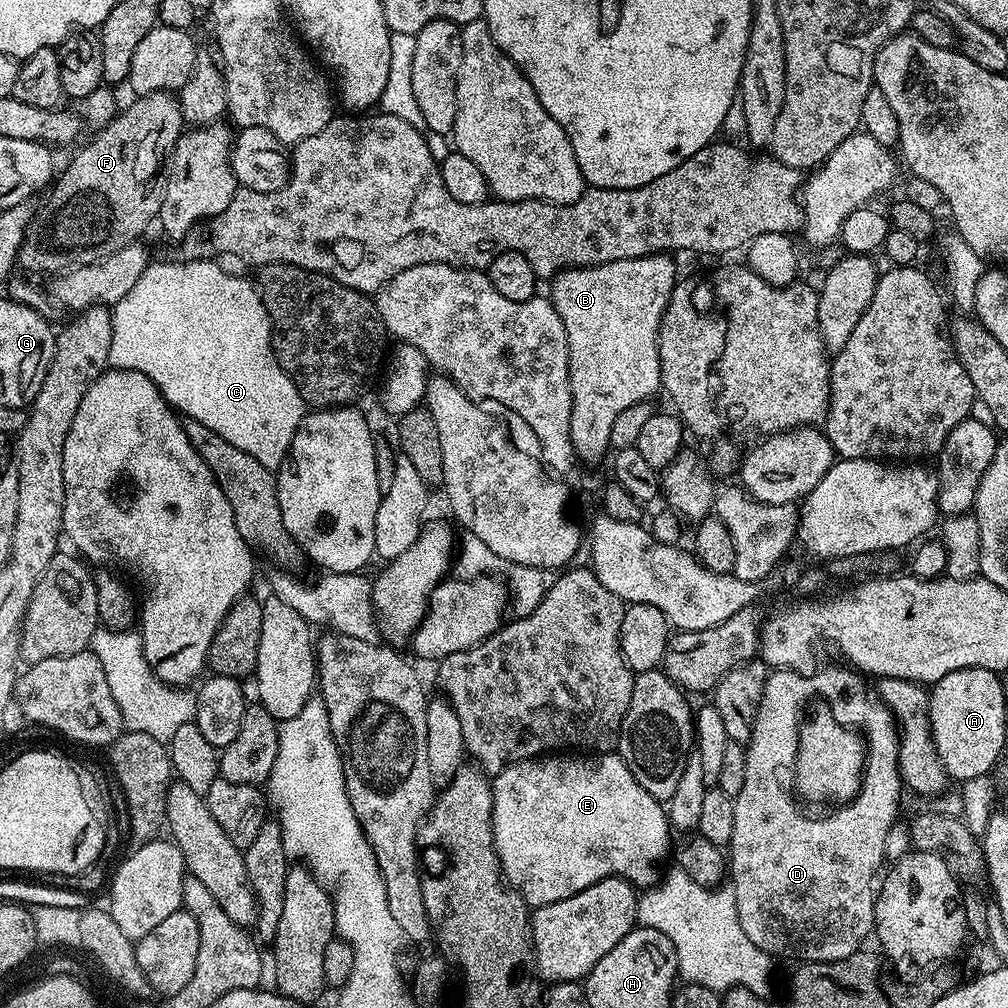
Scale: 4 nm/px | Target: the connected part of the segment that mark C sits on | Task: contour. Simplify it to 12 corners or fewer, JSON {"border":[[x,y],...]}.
{"border":[[149,263],[108,363],[276,470],[306,415],[259,287]]}

